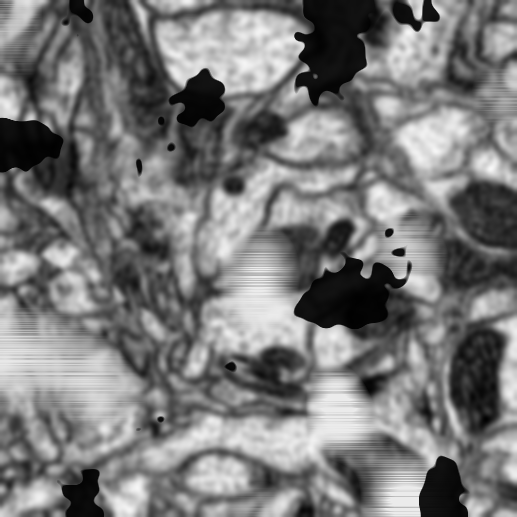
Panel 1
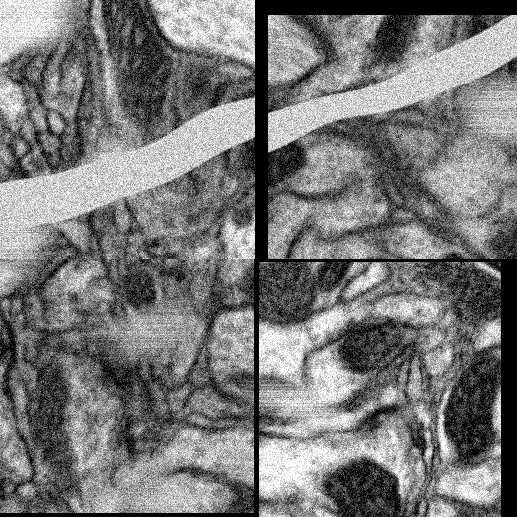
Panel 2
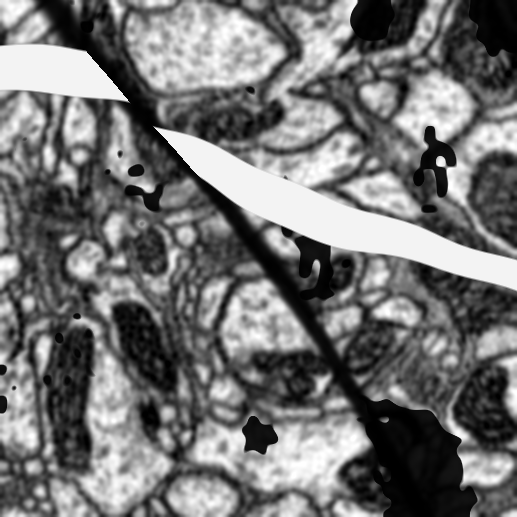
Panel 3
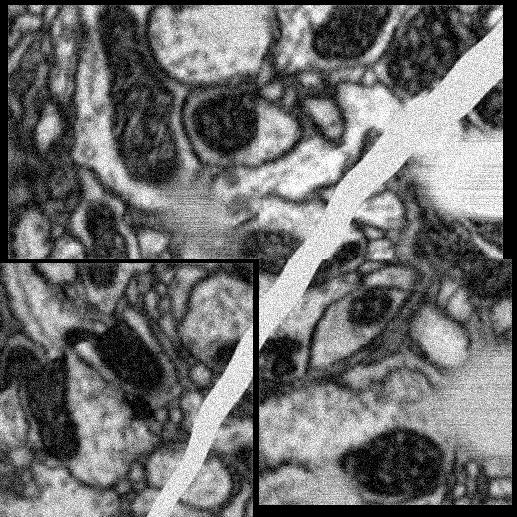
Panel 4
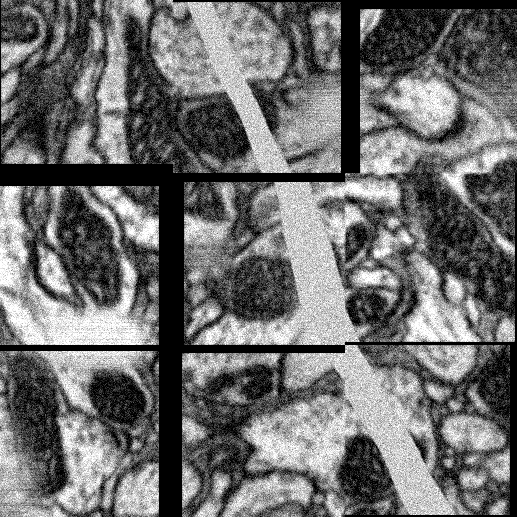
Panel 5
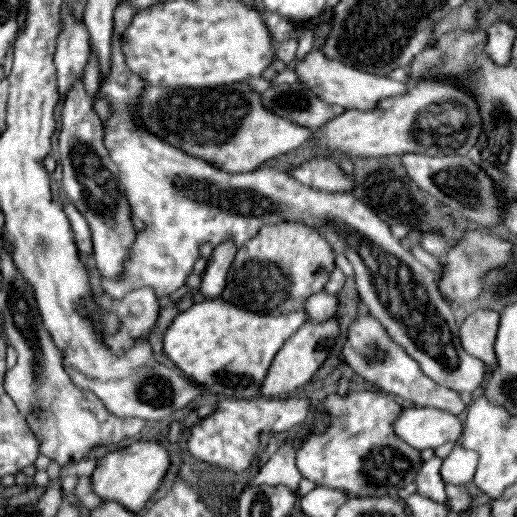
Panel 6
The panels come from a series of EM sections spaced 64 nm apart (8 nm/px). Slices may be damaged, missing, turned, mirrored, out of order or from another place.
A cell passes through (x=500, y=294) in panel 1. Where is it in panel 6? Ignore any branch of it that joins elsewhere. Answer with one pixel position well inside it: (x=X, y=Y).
(x=478, y=334)

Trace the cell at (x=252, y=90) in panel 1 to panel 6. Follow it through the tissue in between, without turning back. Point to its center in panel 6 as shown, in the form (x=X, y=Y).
(x=205, y=43)

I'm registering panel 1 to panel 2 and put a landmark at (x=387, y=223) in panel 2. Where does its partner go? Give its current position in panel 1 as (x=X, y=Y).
(x=353, y=184)

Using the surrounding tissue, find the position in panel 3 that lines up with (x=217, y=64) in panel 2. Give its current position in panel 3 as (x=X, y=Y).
(x=197, y=101)

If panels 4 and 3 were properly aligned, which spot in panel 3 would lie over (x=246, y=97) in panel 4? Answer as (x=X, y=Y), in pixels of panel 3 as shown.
(x=225, y=106)

